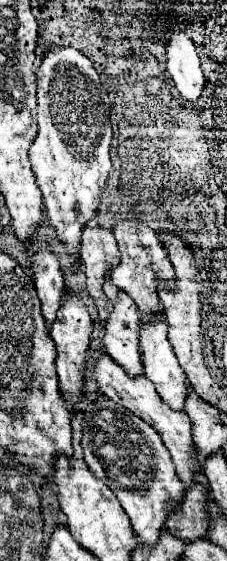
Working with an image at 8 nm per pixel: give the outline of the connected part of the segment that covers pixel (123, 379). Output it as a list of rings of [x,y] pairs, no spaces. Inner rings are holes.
[[[100,353],[100,357],[94,359],[92,371],[94,371],[94,379],[98,383],[98,389],[106,397],[110,397],[114,403],[126,407],[128,411],[132,411],[134,415],[138,415],[140,419],[144,419],[148,425],[152,425],[160,433],[164,445],[168,447],[168,451],[172,455],[172,461],[176,465],[176,473],[180,477],[180,481],[186,487],[190,487],[192,485],[192,473],[198,469],[198,463],[192,459],[192,431],[190,431],[188,415],[184,411],[170,409],[162,401],[162,397],[156,393],[152,381],[146,379],[146,375],[130,377],[124,369],[120,369],[120,365],[116,365],[116,361],[112,357],[108,357],[108,353]]]

